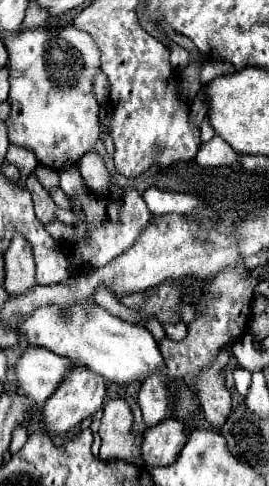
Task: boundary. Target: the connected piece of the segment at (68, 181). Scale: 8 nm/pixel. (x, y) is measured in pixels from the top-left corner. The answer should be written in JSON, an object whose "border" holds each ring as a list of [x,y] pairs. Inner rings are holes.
{"border":[[[69,166],[67,170],[59,170],[57,174],[59,174],[59,186],[65,194],[73,194],[75,190],[77,192],[81,190],[83,180],[81,180],[81,174],[79,174],[77,166]]]}

